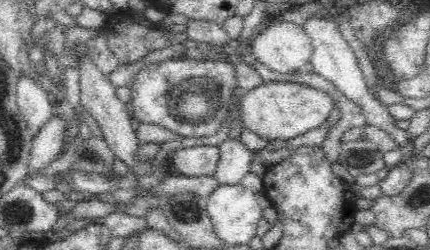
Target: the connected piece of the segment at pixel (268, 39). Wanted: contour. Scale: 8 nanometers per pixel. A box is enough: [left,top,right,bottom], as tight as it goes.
[250,22,314,74]

